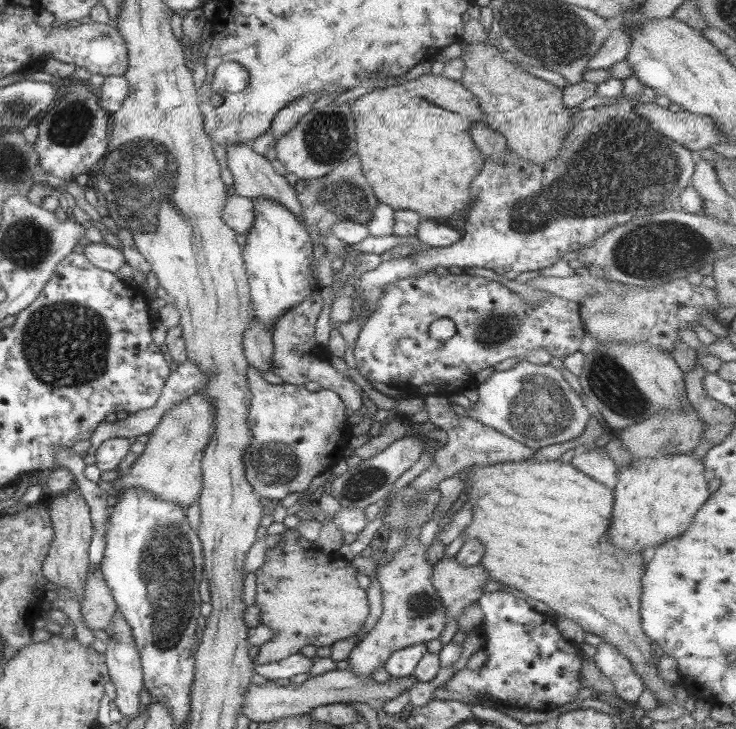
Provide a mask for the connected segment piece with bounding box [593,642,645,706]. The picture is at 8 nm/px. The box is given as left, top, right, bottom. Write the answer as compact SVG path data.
M602 642L594 654L596 666L603 674L603 679L610 680L616 689L615 692L623 700L623 706L635 706L645 686L640 676L636 674L632 662L612 644Z

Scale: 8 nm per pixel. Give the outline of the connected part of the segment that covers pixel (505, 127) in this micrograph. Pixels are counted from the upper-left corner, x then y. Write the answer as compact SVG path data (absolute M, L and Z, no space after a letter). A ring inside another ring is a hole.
M495 41L462 44L466 48L459 57L465 64L460 82L477 98L484 123L502 134L506 148L518 157L536 165L554 159L566 141L566 133L570 133L574 112L563 106L563 89L522 69L515 60L503 54Z

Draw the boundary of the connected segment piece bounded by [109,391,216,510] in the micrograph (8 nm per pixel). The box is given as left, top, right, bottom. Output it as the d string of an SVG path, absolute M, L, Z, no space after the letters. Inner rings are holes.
M199 391L194 396L178 402L174 408L164 413L162 420L145 444L144 453L113 484L115 494L109 494L109 504L113 506L119 500L121 493L136 488L151 493L163 502L176 504L186 510L195 502L199 502L199 495L203 488L201 461L204 450L214 436L214 431L216 431L215 410L210 398L206 398Z

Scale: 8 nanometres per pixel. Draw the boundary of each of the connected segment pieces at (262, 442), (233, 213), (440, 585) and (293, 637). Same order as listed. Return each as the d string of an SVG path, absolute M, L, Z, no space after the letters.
M254 366L246 370L246 382L250 389L251 404L248 412L248 427L254 438L245 451L246 479L260 498L282 501L292 493L304 493L314 478L328 470L344 458L345 450L351 446L351 438L357 430L348 421L347 406L340 395L330 389L317 392L307 390L304 385L288 383L272 384L266 381Z
M238 194L228 195L221 217L236 234L248 234L254 222L254 203Z
M444 556L434 565L431 582L443 606L446 607L446 614L452 619L454 616L459 617L463 608L476 603L481 598L484 594L482 588L488 580L491 580L490 574L482 564L460 566L455 556Z
M287 529L280 539L280 545L266 549L265 563L254 573L257 581L255 606L260 608L261 623L276 632L274 637L259 646L255 664L263 665L288 658L300 653L300 649L304 646L331 647L338 639L344 640L360 631L368 618L370 607L367 592L360 588L356 579L358 570L350 558L344 553L327 554L315 547L306 549L298 543L301 538L303 537L297 530Z

